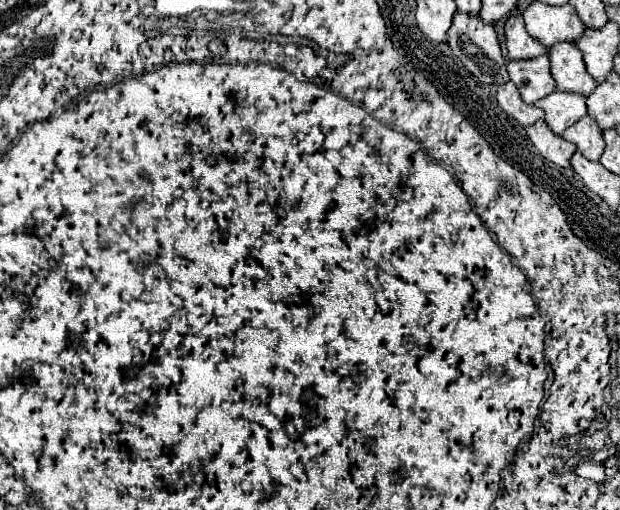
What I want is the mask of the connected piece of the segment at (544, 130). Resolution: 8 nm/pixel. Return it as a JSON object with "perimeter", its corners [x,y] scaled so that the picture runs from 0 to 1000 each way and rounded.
{"perimeter":[[[869,233],[863,245],[850,249],[850,269],[863,284],[863,292],[885,316],[898,320],[902,327],[918,327],[918,312],[927,300],[927,284],[911,276],[905,265],[895,265],[876,233]]]}

